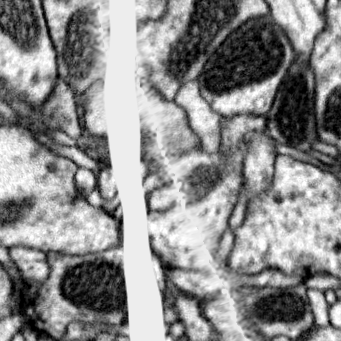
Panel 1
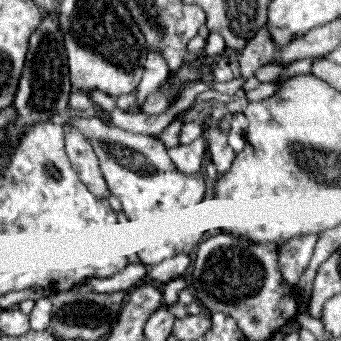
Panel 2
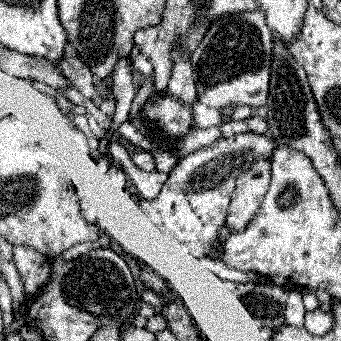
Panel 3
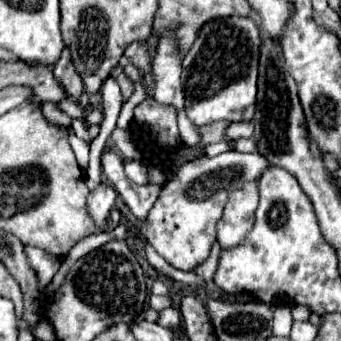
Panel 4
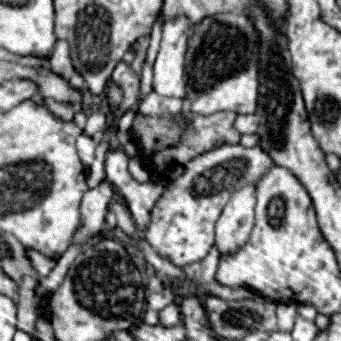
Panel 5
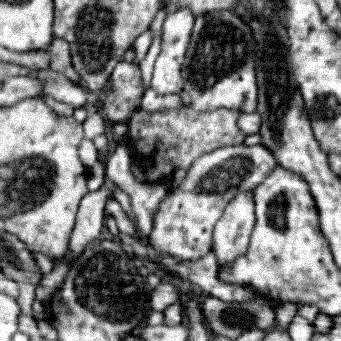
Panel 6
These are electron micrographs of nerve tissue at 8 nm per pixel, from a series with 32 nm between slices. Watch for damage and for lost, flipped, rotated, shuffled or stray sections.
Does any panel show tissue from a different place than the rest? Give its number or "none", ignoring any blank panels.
none

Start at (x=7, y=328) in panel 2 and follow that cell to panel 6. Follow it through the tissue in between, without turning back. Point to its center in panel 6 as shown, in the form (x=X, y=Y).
(x=301, y=331)

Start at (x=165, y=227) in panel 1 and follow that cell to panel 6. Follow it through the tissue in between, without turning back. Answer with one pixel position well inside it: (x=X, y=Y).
(x=184, y=226)

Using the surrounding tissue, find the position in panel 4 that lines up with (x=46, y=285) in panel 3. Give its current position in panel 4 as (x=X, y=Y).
(x=56, y=280)

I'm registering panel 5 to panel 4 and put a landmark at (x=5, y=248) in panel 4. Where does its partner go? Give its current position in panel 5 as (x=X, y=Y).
(x=1, y=246)

